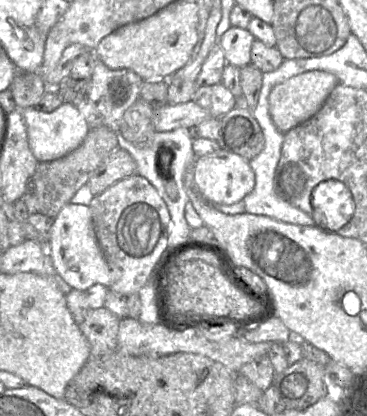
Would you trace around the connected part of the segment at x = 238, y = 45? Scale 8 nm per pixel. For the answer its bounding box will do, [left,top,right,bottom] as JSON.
[218,26,255,69]

